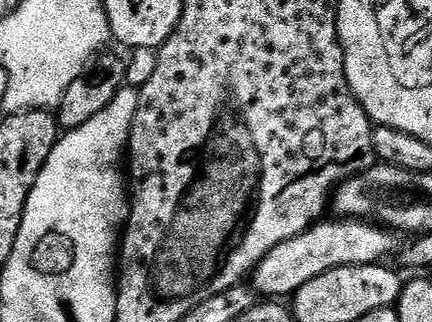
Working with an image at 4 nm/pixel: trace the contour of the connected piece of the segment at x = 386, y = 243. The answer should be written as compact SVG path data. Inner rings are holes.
M339 218L334 221L338 223L326 222L319 221L304 233L285 239L254 266L252 287L259 296L293 296L300 285L304 285L312 277L318 277L320 273L328 273L328 269L376 263L385 260L385 255L394 251L395 232L373 221Z

